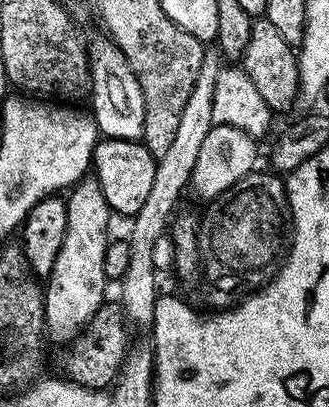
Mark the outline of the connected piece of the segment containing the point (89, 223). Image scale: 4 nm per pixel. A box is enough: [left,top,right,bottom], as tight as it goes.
[44,179,112,342]

